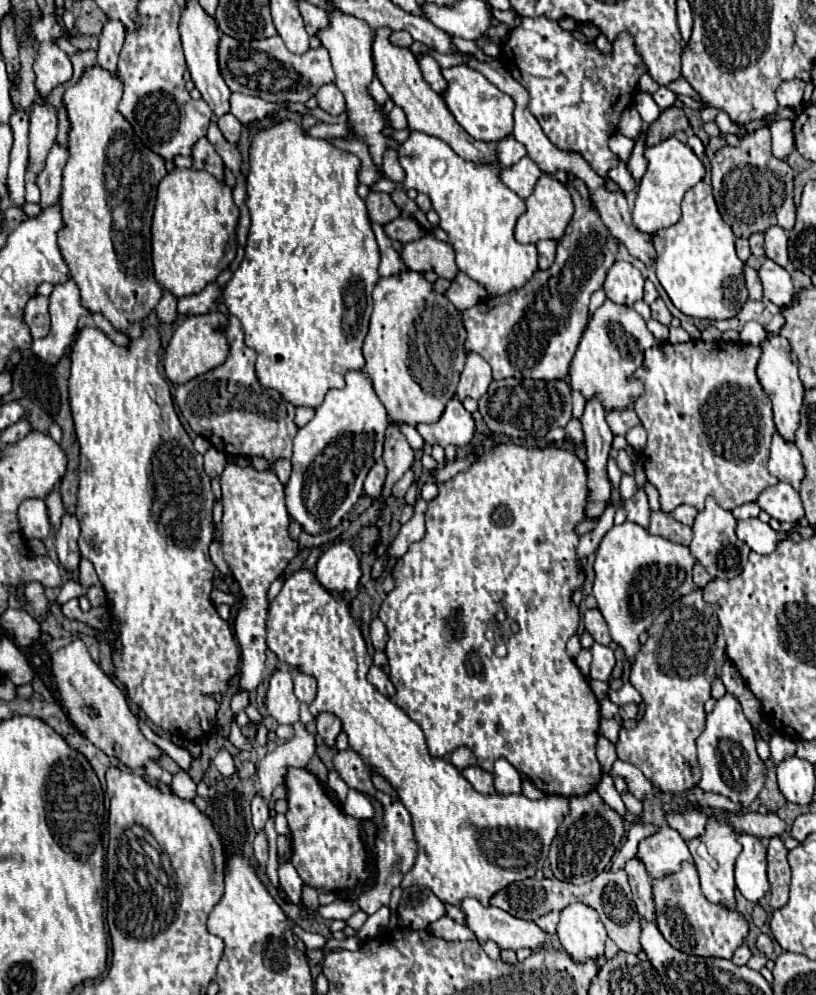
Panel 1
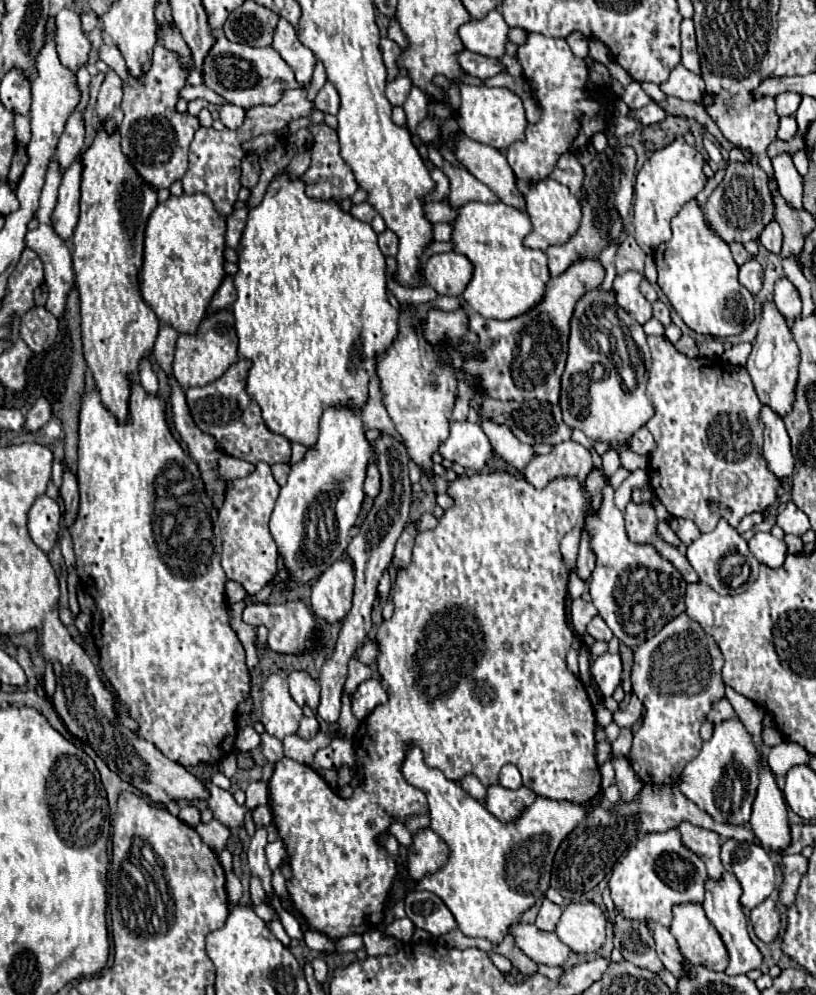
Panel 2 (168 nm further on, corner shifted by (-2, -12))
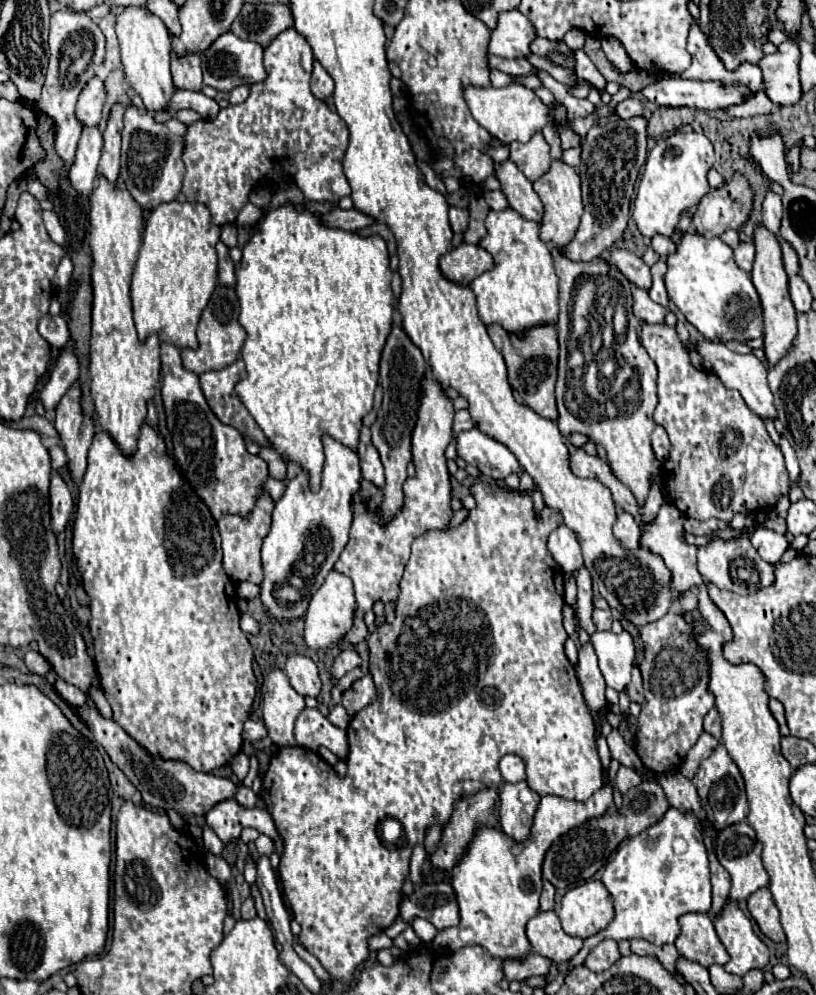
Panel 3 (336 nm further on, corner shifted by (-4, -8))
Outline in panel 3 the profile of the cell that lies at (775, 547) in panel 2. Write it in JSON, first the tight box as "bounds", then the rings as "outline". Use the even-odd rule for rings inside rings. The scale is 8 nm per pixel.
{"bounds":[751,529,789,563],"outline":[[[757,529],[751,537],[751,545],[767,563],[779,563],[789,541],[785,539],[785,535],[779,535],[771,529]]]}

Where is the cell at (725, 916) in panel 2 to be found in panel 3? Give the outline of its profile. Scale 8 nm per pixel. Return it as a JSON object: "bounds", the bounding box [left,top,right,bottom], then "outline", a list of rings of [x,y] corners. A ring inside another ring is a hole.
{"bounds":[713,899,769,975],"outline":[[[727,899],[723,909],[713,917],[713,925],[731,957],[723,967],[725,971],[745,975],[747,971],[763,969],[769,963],[767,945],[753,933],[753,925],[737,907],[737,901]]]}

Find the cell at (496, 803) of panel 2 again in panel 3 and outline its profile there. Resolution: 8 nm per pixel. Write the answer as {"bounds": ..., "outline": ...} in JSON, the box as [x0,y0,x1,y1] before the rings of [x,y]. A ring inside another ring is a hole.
{"bounds":[499,781,539,841],"outline":[[[525,781],[503,783],[499,787],[499,823],[501,829],[515,841],[523,841],[529,835],[533,815],[539,803],[539,795],[529,789]]]}

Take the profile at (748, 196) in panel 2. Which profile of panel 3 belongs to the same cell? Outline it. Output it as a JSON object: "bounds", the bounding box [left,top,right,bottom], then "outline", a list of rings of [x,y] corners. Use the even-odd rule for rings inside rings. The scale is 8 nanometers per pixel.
{"bounds":[693,171,755,237],"outline":[[[735,171],[731,175],[729,181],[723,183],[723,187],[719,189],[711,189],[697,205],[697,211],[693,215],[693,225],[697,229],[699,235],[703,237],[721,237],[725,231],[733,229],[733,231],[739,231],[751,217],[751,211],[753,211],[753,197],[755,197],[755,191],[751,187],[751,183],[747,181],[747,177],[739,171]]]}

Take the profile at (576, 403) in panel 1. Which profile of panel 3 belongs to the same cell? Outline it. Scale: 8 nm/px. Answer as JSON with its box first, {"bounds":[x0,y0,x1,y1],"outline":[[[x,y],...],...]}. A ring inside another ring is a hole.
{"bounds":[613,513,641,549],"outline":[[[623,513],[617,519],[617,525],[613,527],[615,537],[627,547],[627,549],[637,549],[639,547],[639,539],[641,539],[641,527],[639,523],[633,519],[631,513]]]}

